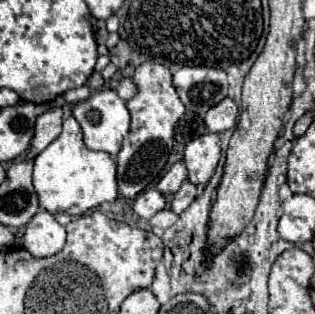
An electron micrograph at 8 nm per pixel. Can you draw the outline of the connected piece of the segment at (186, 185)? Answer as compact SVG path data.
M188 179L182 183L182 187L178 189L178 193L174 195L174 199L172 199L172 211L174 213L182 213L194 199L196 199L196 195L198 195L198 187L196 185L192 185Z

